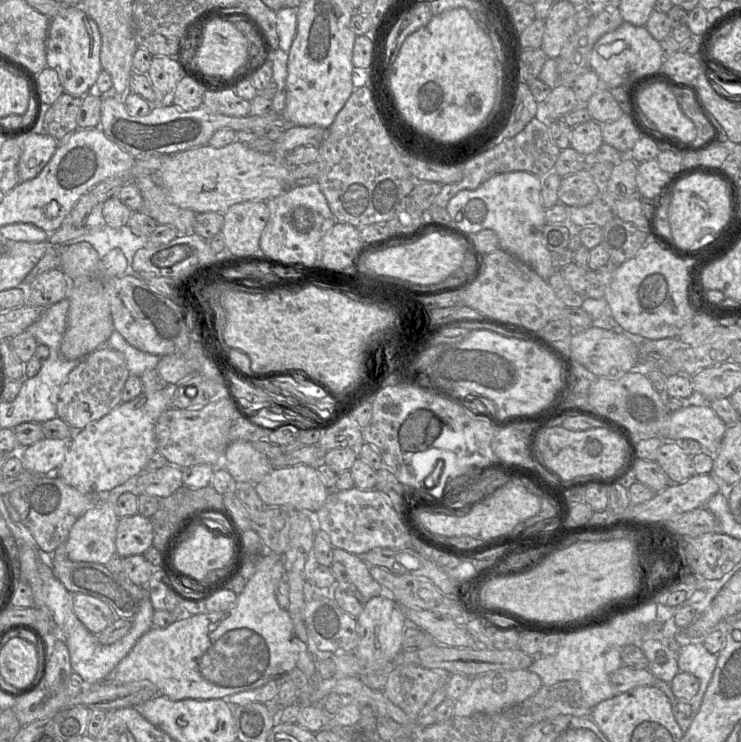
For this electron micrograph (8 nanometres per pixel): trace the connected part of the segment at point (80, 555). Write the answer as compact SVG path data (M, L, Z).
M113 500L86 511L72 526L65 542L68 559L102 565L117 556L116 533L120 518Z

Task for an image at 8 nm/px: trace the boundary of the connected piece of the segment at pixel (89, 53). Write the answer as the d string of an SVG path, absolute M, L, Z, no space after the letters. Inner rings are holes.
M77 5L65 6L51 19L46 39L46 63L47 67L58 73L64 93L83 98L94 91L94 85L102 71L101 46L102 39L97 24Z

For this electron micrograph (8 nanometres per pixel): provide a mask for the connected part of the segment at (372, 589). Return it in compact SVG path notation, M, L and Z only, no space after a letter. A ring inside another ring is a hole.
M334 548L333 560L344 567L348 581L356 586L366 602L383 592L383 587L370 574L370 566L359 555L340 548Z

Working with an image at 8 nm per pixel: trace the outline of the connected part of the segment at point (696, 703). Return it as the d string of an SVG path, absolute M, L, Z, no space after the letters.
M702 643L681 645L678 655L679 671L693 674L699 680L699 689L689 702L692 708L690 716L696 716L703 696L717 665L717 654L710 653Z

